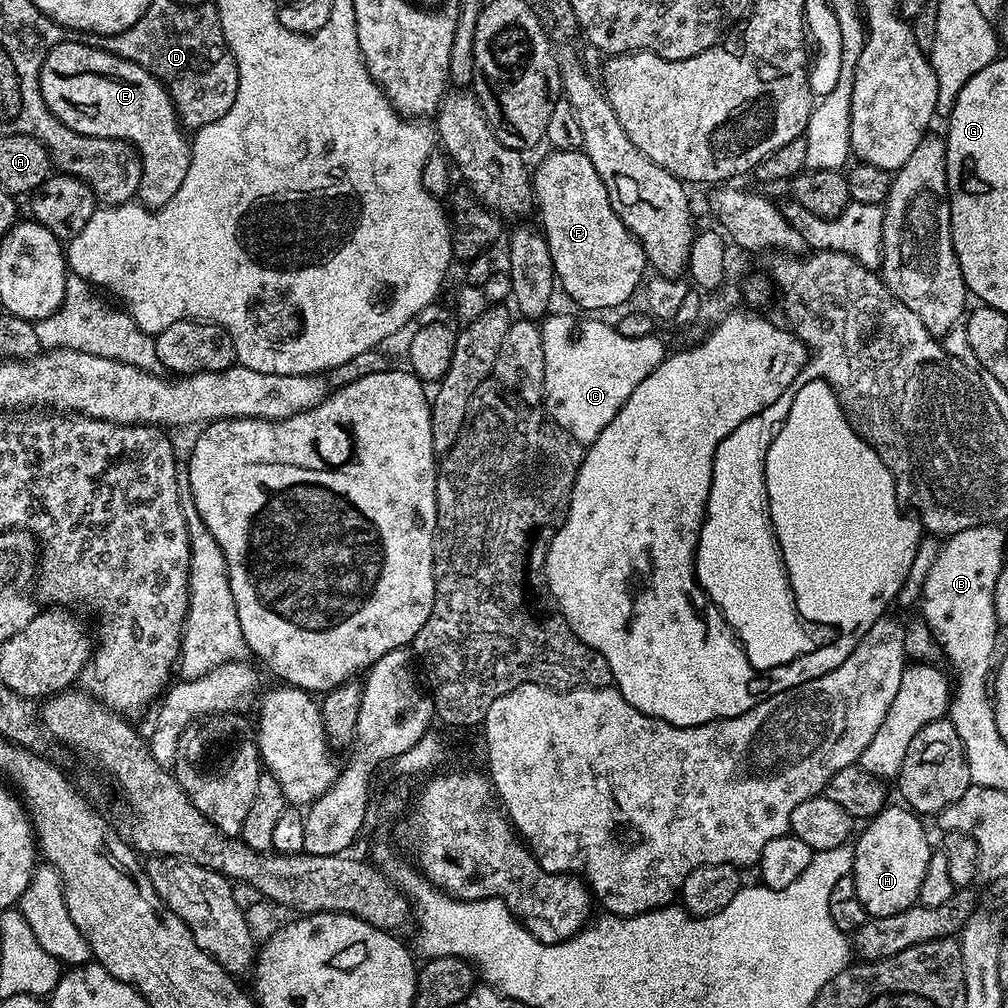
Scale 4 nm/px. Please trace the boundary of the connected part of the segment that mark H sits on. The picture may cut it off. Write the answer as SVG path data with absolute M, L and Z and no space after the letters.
M885 806L881 812L871 817L860 837L854 840L852 854L852 871L850 873L854 886L858 890L858 898L862 906L867 910L869 917L889 916L905 912L919 901L922 890L922 878L926 878L926 870L930 866L930 858L934 851L934 845L928 841L928 832L924 829L925 821L917 813L907 806L892 808Z

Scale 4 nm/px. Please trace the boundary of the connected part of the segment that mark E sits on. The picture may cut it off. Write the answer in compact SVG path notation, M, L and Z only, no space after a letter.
M65 38L46 54L40 67L40 93L46 106L70 130L83 136L94 138L110 138L111 140L125 140L140 154L142 178L138 193L139 203L146 208L159 210L165 208L178 194L182 182L188 173L192 161L192 149L189 137L180 123L176 105L173 104L167 88L156 77L146 71L141 64L130 62L113 52L90 46L86 42L80 44L71 38Z

